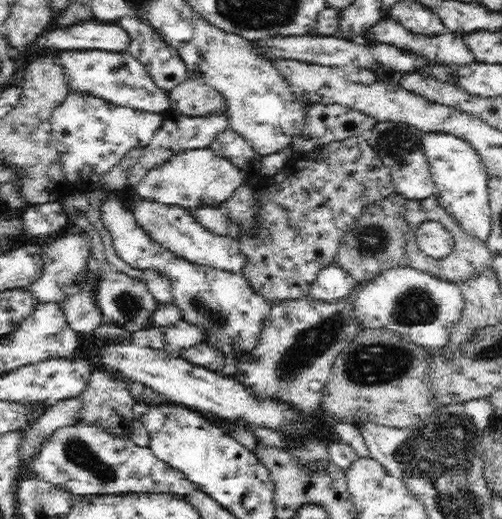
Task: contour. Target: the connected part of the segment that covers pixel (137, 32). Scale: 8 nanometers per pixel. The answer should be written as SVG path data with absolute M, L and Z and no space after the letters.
M126 16L116 24L128 33L133 42L126 51L145 66L156 86L171 91L189 78L183 60L176 50L163 42L155 31L158 28L132 16Z

